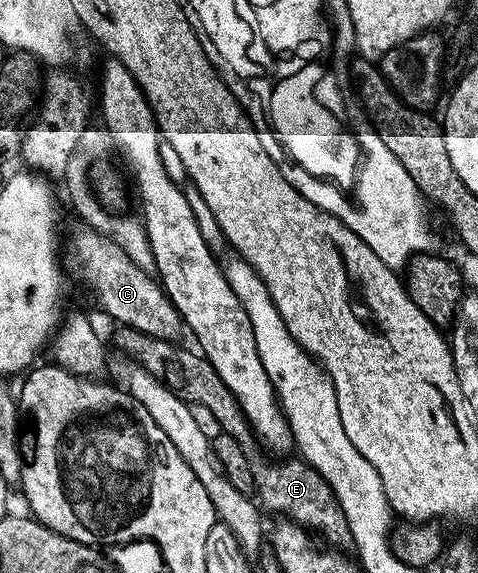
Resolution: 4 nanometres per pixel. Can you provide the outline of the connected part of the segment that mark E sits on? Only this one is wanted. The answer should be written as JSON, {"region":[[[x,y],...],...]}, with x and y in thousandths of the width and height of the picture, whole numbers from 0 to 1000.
{"region":[[[255,571],[245,578],[249,581],[238,588],[238,602],[255,620],[285,632],[293,640],[301,640],[310,654],[318,654],[343,675],[351,675],[351,682],[366,686],[391,707],[435,710],[435,717],[452,724],[458,750],[485,759],[485,766],[502,773],[527,815],[538,873],[550,883],[556,880],[569,894],[590,895],[582,899],[638,920],[651,932],[663,934],[684,953],[701,960],[724,962],[738,953],[736,927],[728,927],[728,906],[720,906],[720,892],[695,850],[686,850],[682,838],[636,803],[598,805],[607,801],[567,801],[559,796],[540,764],[531,761],[531,749],[519,738],[502,703],[494,703],[485,682],[469,675],[469,661],[452,654],[452,640],[444,640],[444,634],[435,634],[435,627],[425,623],[421,614],[404,607],[387,609],[364,595],[312,588],[282,574]]]}

